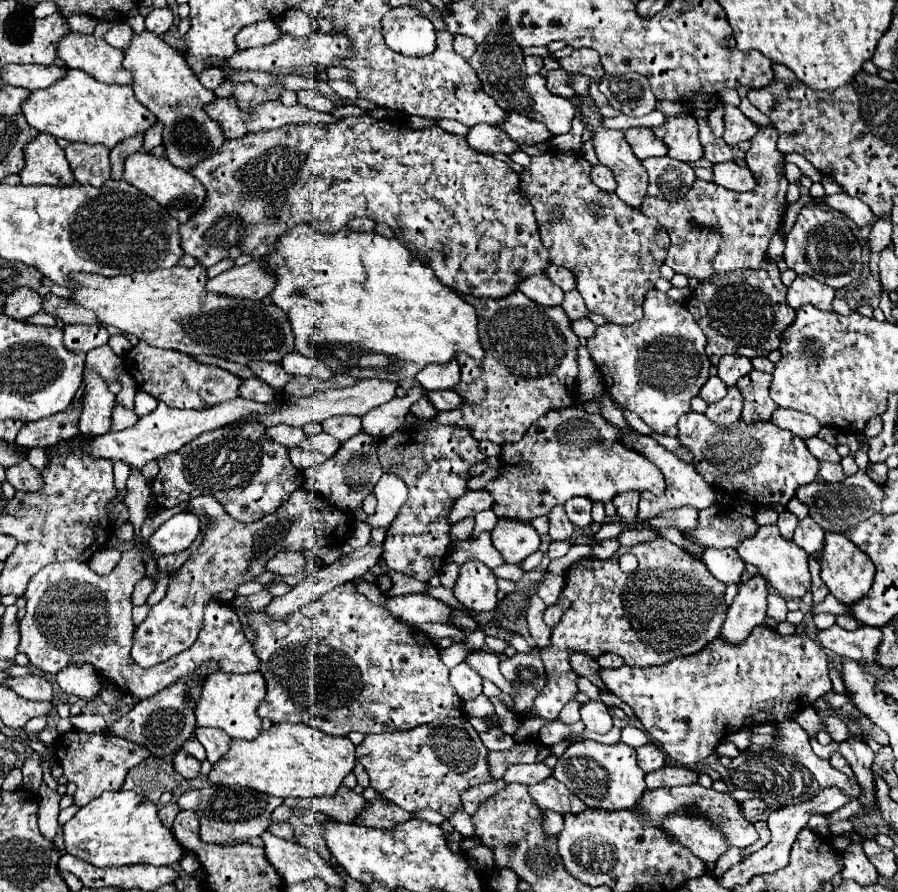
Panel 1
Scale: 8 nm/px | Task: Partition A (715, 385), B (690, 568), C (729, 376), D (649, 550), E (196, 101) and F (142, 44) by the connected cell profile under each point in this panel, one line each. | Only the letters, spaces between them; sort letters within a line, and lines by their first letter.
A
B D
C
E F

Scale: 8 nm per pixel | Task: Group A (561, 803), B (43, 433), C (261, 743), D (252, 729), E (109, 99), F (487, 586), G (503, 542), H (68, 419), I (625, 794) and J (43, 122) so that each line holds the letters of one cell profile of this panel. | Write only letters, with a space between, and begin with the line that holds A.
A
B H
C
D
E J
F
G
I

